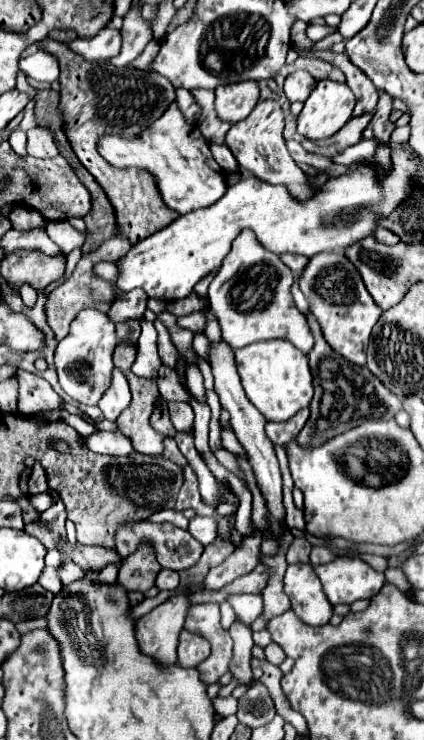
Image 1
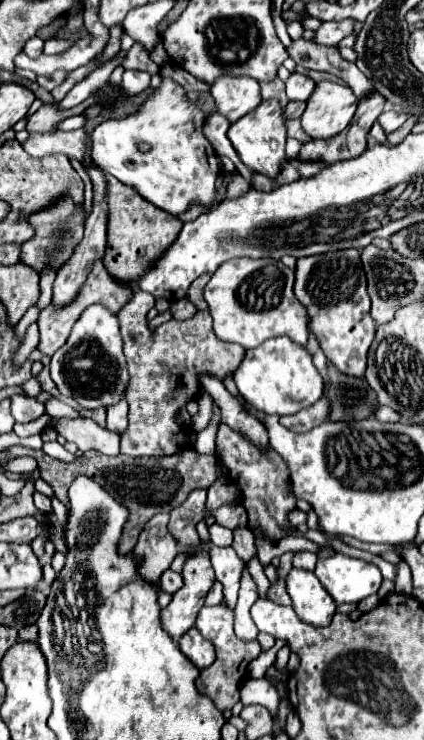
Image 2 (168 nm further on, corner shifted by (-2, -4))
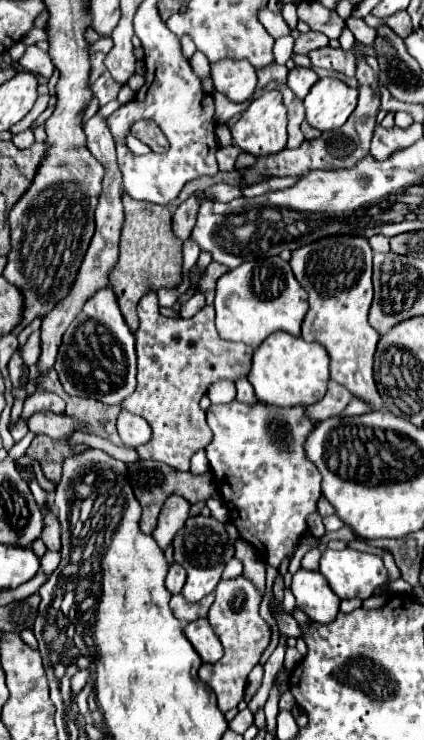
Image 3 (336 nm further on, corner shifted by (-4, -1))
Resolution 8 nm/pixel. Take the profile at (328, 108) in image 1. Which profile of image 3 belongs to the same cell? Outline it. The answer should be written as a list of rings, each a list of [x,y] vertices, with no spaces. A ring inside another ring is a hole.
[[[320,78],[304,98],[306,122],[322,132],[340,128],[354,112],[358,90],[338,78]]]

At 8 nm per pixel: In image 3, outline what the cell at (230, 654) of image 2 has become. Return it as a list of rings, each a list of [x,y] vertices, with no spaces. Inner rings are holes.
[[[244,576],[234,580],[222,580],[216,586],[216,600],[208,610],[208,622],[224,646],[224,656],[212,666],[200,666],[198,676],[206,682],[218,696],[218,706],[222,712],[236,708],[244,698],[244,688],[250,670],[260,662],[262,652],[270,644],[270,626],[258,614],[262,594]]]

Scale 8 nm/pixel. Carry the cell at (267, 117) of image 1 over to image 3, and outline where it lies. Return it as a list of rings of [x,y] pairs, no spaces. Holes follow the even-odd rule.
[[[278,90],[264,92],[250,102],[250,108],[240,116],[238,122],[230,126],[234,144],[252,156],[272,156],[286,148],[286,106],[282,104],[282,94]]]

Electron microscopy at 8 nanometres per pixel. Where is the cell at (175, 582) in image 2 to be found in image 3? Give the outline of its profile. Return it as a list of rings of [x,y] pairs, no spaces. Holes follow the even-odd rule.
[[[172,564],[170,570],[168,570],[168,576],[166,576],[166,588],[172,594],[176,594],[176,592],[182,590],[184,582],[186,582],[186,570],[180,564]]]

